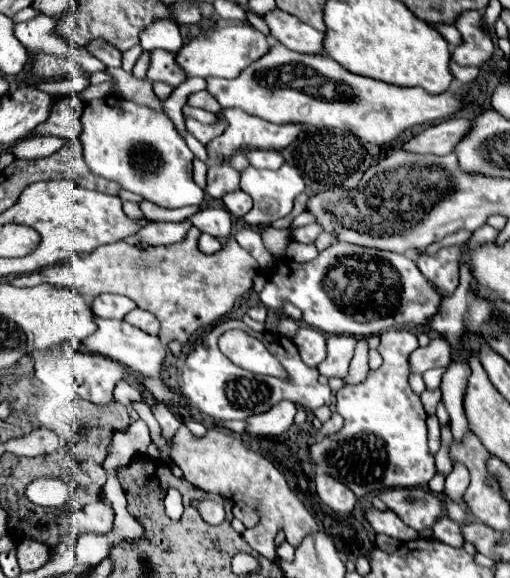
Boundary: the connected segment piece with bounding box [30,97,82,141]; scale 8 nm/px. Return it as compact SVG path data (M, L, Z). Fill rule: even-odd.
M66 97L54 105L50 117L40 123L30 137L40 135L56 135L64 139L78 139L80 137L80 117L82 117L82 101L74 97Z

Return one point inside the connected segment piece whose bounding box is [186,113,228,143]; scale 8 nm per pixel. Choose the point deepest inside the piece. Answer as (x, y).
(203, 133)

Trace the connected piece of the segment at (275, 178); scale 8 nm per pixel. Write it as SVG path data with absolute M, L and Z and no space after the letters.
M282 165L280 169L272 171L272 169L254 169L248 167L246 171L242 171L242 185L240 185L252 199L254 199L254 207L252 211L248 211L244 215L244 221L248 225L270 225L272 221L286 217L292 211L292 203L294 199L304 193L304 179L300 175L300 171L292 165Z

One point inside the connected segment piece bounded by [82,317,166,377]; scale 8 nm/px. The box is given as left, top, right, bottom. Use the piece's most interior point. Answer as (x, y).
(116, 339)

